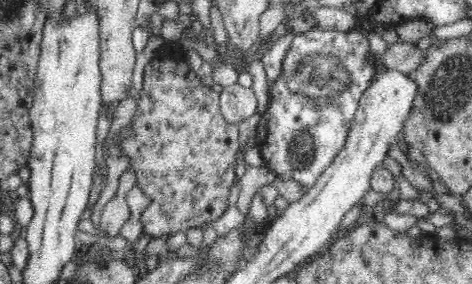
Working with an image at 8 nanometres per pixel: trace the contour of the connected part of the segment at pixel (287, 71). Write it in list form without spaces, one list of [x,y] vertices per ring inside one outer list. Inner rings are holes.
[[[314,28],[295,37],[289,54],[283,61],[281,76],[271,85],[268,109],[256,127],[257,147],[265,165],[282,179],[292,179],[311,188],[318,177],[343,152],[360,97],[376,76],[375,55],[369,41],[355,29],[347,33]],[[311,55],[325,55],[325,63],[339,57],[341,65],[351,73],[349,87],[337,97],[329,97],[321,107],[321,97],[307,99],[307,69],[313,73],[319,65]]]

